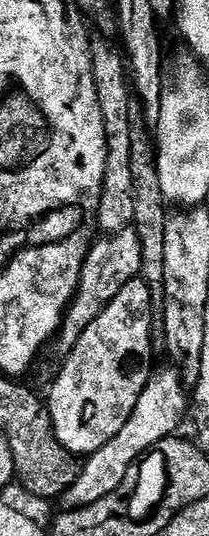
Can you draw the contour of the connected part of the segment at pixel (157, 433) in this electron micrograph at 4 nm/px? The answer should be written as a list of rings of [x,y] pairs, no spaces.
[[[174,367],[169,368],[151,374],[149,383],[140,393],[140,398],[136,401],[128,422],[124,423],[124,427],[104,447],[98,448],[96,452],[87,456],[78,472],[76,483],[62,496],[62,501],[67,504],[65,505],[67,508],[75,509],[91,505],[97,499],[111,494],[124,481],[128,467],[134,461],[155,443],[177,432],[179,425],[187,416],[190,399],[187,390],[186,393],[184,391],[185,384],[179,370]]]

